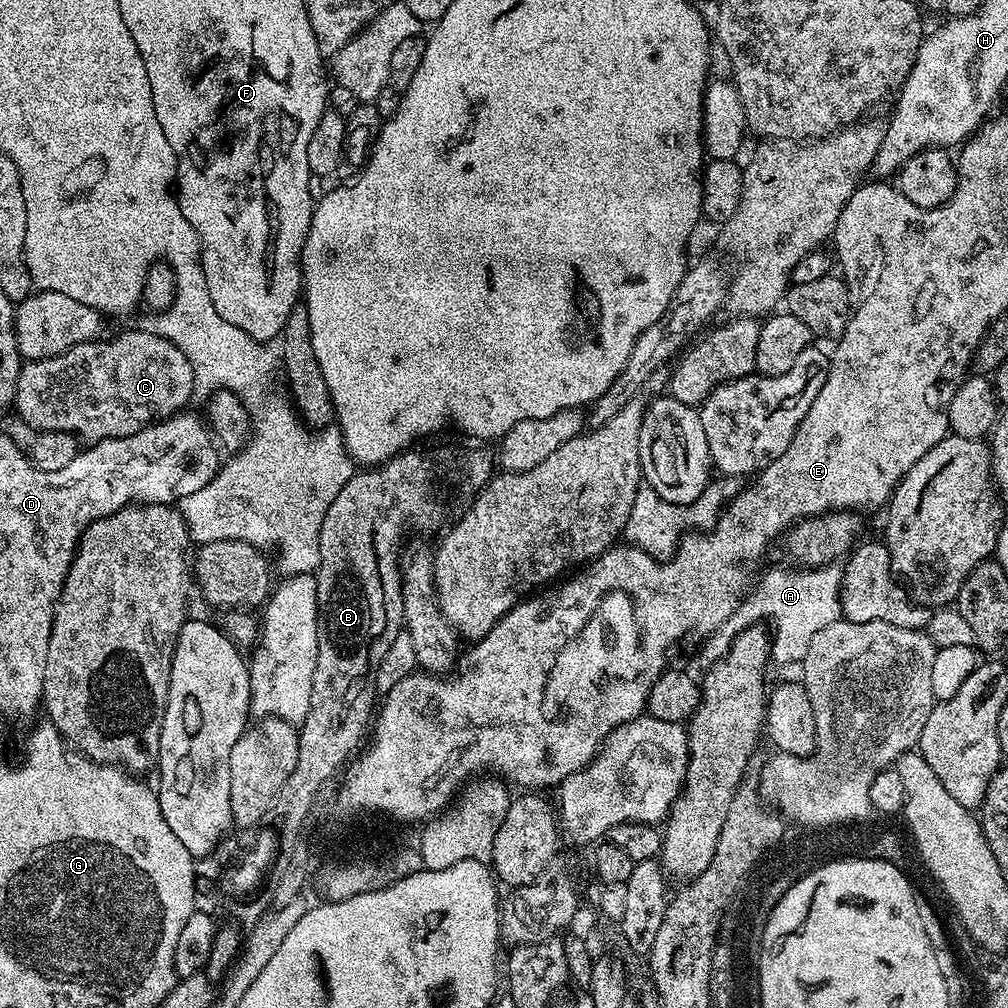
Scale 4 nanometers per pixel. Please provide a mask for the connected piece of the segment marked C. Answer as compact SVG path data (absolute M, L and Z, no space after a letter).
M143 330L136 334L124 336L123 340L114 342L86 342L76 344L70 350L58 354L54 358L45 360L30 360L21 367L18 374L18 386L16 387L16 399L14 401L14 412L17 412L30 427L37 433L48 431L71 432L75 437L84 442L95 442L97 440L113 440L114 438L126 438L138 430L142 430L147 424L154 424L157 420L166 420L170 416L177 415L181 410L189 407L188 399L196 392L196 379L194 378L194 366L190 366L190 358L178 346L172 342L156 335L155 331Z

